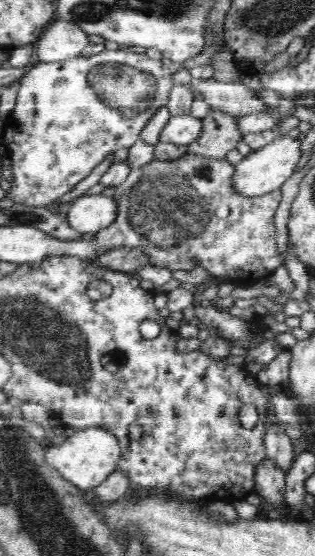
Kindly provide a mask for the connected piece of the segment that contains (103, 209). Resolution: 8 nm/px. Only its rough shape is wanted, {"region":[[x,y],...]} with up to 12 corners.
{"region":[[82,194],[68,204],[76,230],[95,232],[116,222],[119,202]]}

